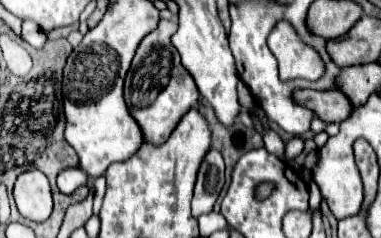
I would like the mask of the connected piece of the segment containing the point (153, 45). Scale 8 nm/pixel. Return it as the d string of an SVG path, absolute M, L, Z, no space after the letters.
M162 19L158 27L142 39L132 59L132 67L126 75L126 85L124 85L126 105L134 119L142 125L145 142L154 145L164 143L170 137L170 133L176 129L178 121L198 103L196 83L180 63L180 55L170 41L174 33L176 33L176 23Z

